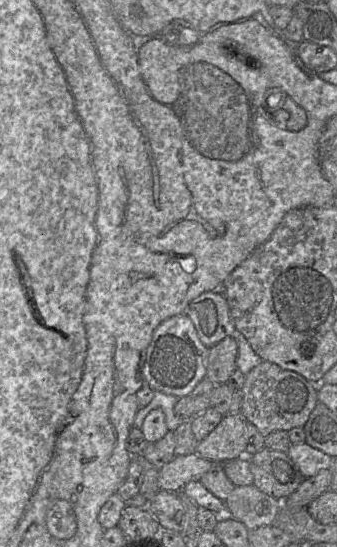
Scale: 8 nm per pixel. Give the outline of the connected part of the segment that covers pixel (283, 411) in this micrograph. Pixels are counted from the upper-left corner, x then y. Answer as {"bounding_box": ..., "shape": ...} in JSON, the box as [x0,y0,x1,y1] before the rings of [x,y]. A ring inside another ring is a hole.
{"bounding_box":[239,361,318,437],"shape":[[[262,361],[245,376],[241,389],[239,413],[247,423],[254,425],[263,437],[274,431],[303,428],[318,403],[318,385],[293,371]]]}

